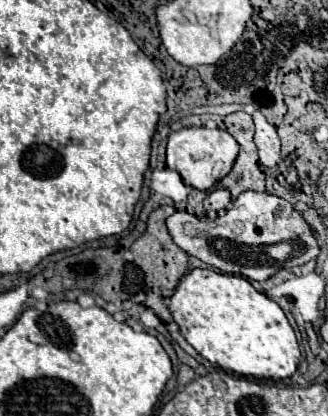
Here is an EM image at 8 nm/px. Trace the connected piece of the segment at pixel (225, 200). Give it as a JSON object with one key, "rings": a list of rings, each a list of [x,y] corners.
{"rings":[[[216,189],[216,191],[208,193],[208,197],[204,199],[206,211],[222,211],[228,207],[230,207],[230,193],[226,189]]]}

